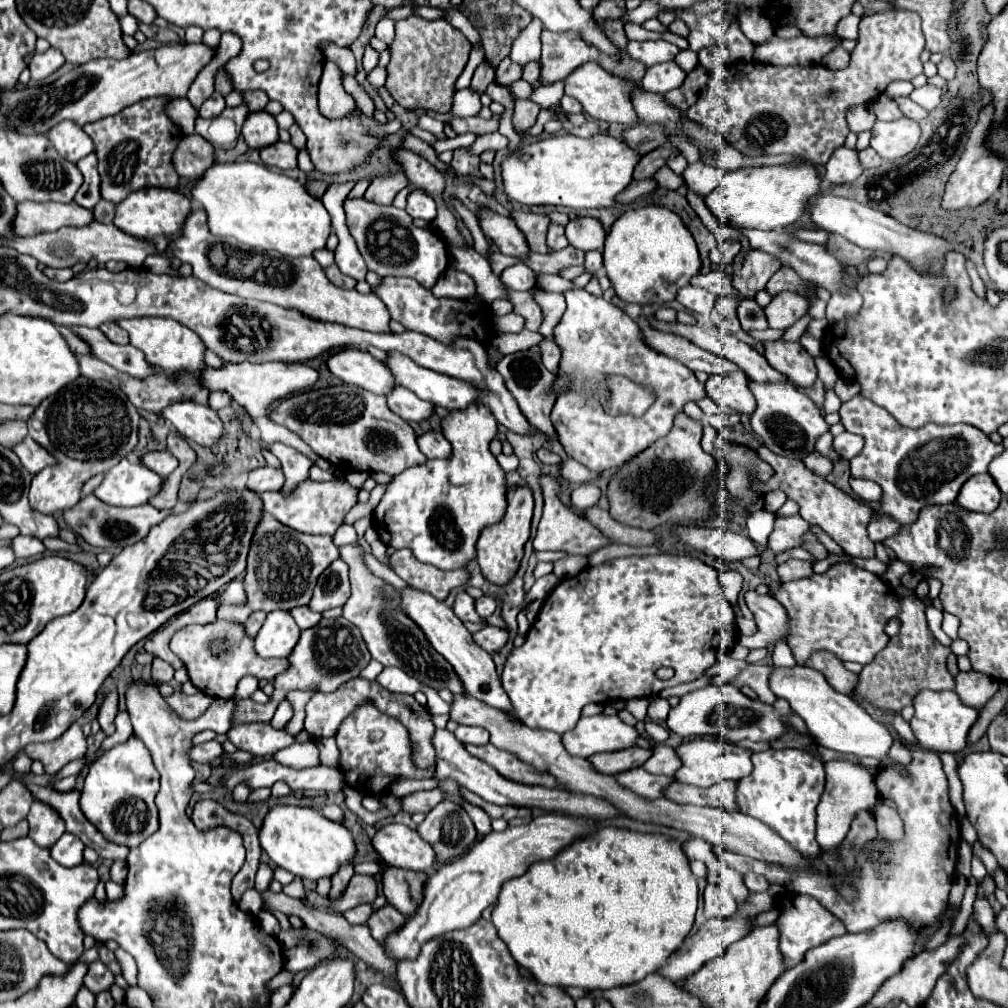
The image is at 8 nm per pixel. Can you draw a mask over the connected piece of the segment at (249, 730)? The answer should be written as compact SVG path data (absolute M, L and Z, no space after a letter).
M240 724L228 730L230 742L234 742L240 750L252 752L256 756L274 754L294 742L294 736L284 730L276 730L268 724Z

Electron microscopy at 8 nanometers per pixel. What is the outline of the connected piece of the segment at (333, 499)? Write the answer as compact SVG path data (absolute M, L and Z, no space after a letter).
M304 480L288 496L282 490L276 490L276 492L260 494L260 500L262 500L264 512L272 514L284 526L290 526L290 528L300 530L304 534L328 534L328 536L332 536L336 532L336 528L342 524L346 512L356 504L356 494L358 494L358 490L352 488L348 482Z

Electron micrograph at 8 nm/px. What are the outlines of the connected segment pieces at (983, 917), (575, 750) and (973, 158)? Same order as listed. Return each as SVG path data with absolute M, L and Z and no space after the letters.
M980 898L974 902L974 918L978 920L978 924L984 928L988 936L996 934L996 924L994 924L994 912L988 904L986 898Z
M596 714L580 718L576 728L562 736L564 748L574 754L588 758L598 752L616 752L636 746L640 732L634 726L624 724L618 716Z
M988 106L986 110L980 112L980 118L976 122L976 126L970 130L970 138L968 138L968 146L956 166L956 170L950 174L944 194L942 194L942 208L944 210L960 210L960 208L976 208L984 202L988 202L988 198L994 196L994 192L998 190L1000 182L1002 182L1002 172L1004 172L1004 160L996 158L986 146L984 146L984 138L988 134L988 126L992 120L992 108Z

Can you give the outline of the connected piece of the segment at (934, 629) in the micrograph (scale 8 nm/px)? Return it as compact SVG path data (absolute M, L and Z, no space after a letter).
M930 606L930 608L926 610L926 618L928 618L928 628L930 628L930 632L936 636L936 640L938 640L940 644L944 644L944 646L950 646L950 644L952 644L952 638L948 638L948 636L944 634L944 630L942 630L942 612L940 612L938 608Z

